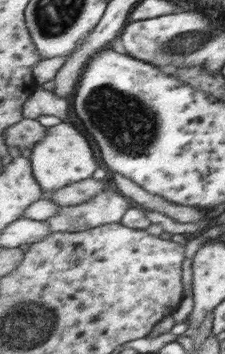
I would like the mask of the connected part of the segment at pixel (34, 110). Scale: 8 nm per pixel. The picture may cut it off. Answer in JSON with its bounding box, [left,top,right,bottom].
[24,89,69,120]

